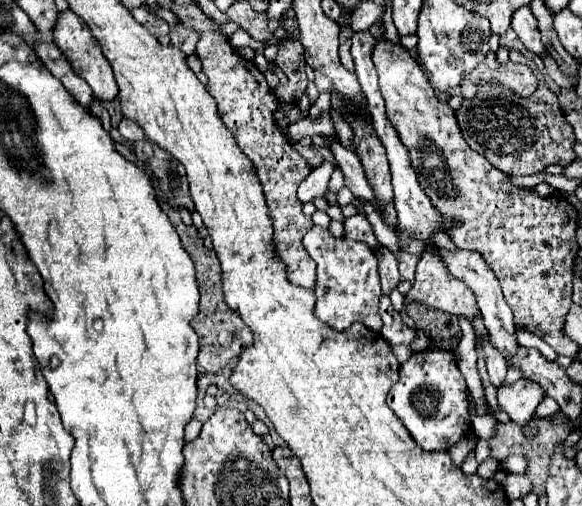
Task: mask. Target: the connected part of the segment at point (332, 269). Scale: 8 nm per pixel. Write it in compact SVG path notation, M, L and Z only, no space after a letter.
M313 226L303 238L305 250L317 262L317 284L315 284L315 316L331 326L333 330L345 330L353 322L361 322L370 330L381 330L383 322L379 316L381 283L377 258L365 242L335 238L329 228Z

